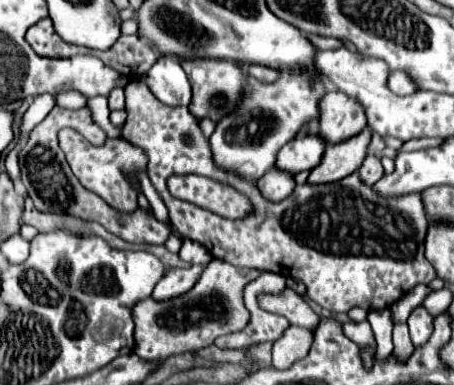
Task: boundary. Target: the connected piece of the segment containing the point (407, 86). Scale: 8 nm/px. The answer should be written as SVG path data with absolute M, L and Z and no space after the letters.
M391 72L387 80L387 88L397 96L407 96L417 90L405 72Z

